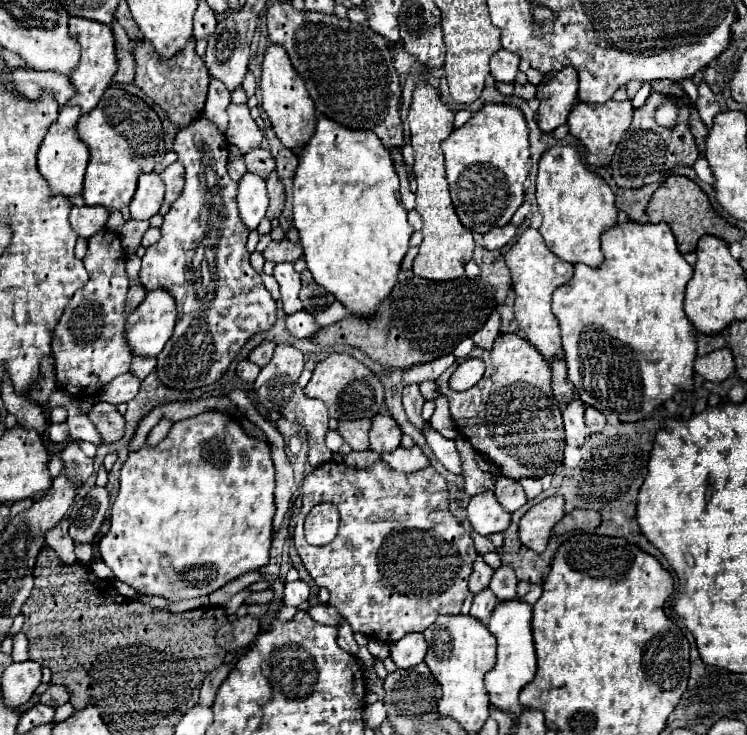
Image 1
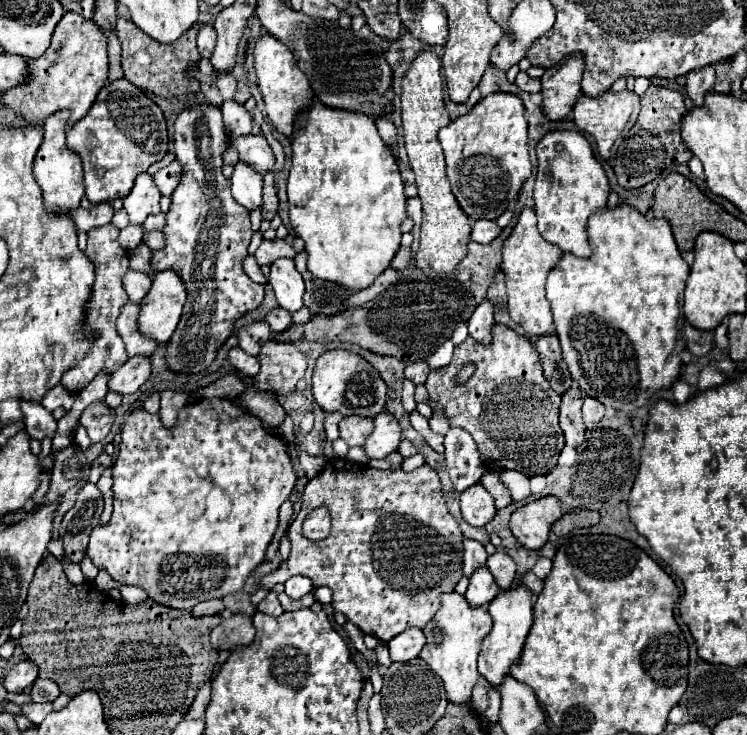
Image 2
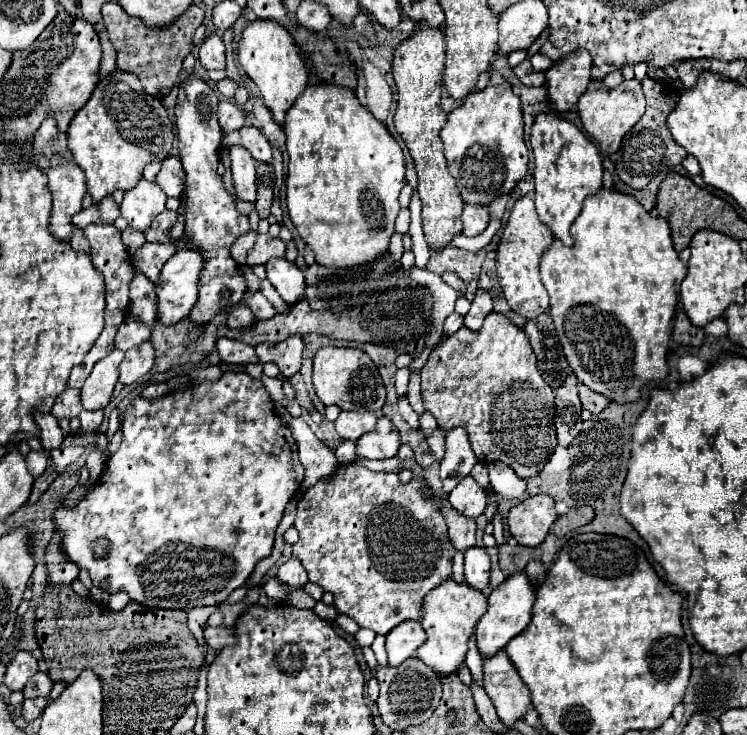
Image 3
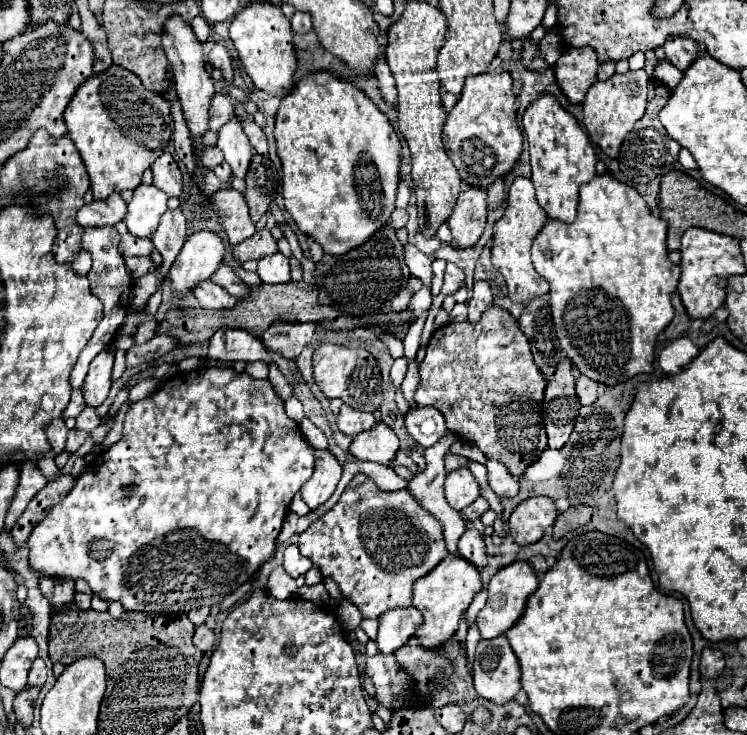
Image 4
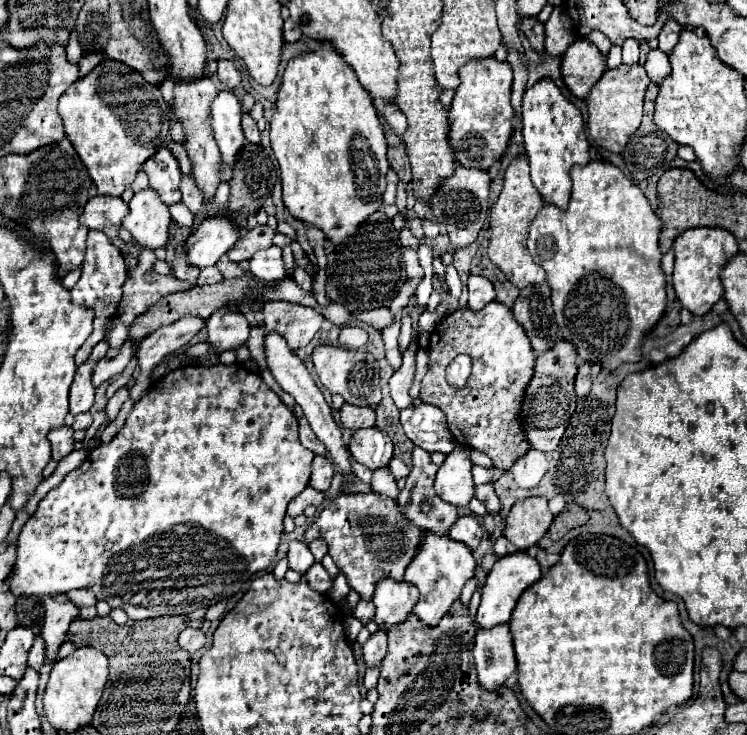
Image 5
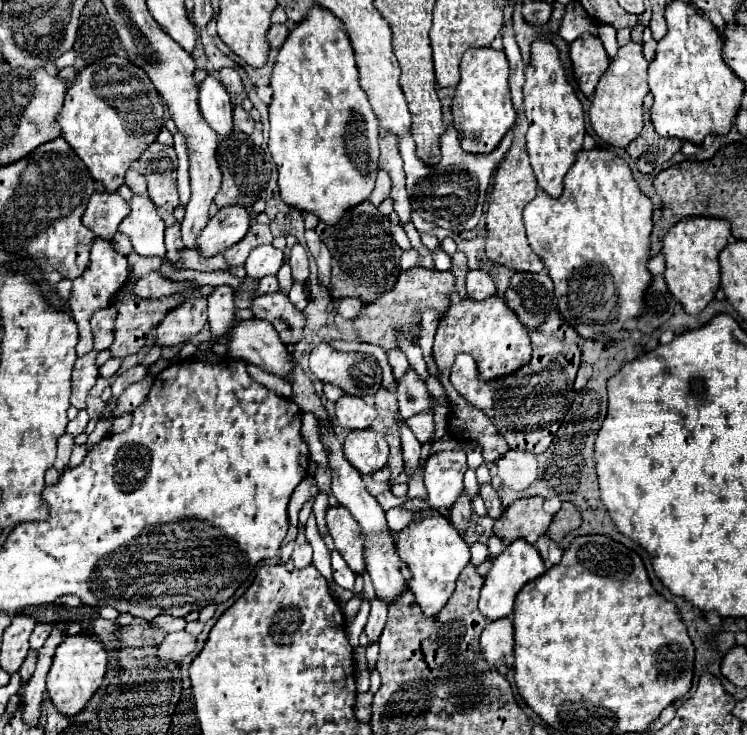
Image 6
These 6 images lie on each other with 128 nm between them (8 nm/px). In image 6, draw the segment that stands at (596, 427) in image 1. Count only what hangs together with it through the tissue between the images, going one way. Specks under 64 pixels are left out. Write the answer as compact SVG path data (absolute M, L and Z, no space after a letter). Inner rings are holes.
M582 362L580 370L578 370L578 376L576 376L576 382L574 382L574 390L582 390L586 386L586 382L590 380L590 376L592 376L592 364Z

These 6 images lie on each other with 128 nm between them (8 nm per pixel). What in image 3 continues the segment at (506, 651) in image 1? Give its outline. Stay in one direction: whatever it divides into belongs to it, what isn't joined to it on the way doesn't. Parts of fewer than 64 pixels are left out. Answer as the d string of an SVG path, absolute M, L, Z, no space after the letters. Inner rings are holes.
M514 572L510 578L506 578L498 588L494 588L488 596L488 610L476 624L476 640L478 648L484 658L496 654L500 648L504 648L512 636L520 634L532 618L532 606L534 606L536 592L524 572Z

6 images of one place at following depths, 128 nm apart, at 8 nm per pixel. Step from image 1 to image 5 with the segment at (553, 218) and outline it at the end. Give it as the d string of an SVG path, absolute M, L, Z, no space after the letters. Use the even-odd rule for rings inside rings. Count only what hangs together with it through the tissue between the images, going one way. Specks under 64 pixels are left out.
M542 78L524 92L522 134L524 134L524 146L530 160L534 186L542 194L544 202L556 204L558 208L566 208L572 190L570 168L574 164L590 162L588 156L590 144L586 140L584 120L580 110L560 92L560 88L552 82L552 78Z

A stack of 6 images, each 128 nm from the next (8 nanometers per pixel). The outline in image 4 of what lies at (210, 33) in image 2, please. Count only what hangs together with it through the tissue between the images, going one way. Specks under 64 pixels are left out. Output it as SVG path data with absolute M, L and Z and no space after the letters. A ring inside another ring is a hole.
M216 44L216 46L208 52L206 60L208 60L214 68L218 68L218 70L222 72L222 76L224 76L224 80L226 80L228 84L232 84L232 80L234 80L234 70L232 70L232 62L230 62L230 56L228 56L228 52L226 52L224 46Z

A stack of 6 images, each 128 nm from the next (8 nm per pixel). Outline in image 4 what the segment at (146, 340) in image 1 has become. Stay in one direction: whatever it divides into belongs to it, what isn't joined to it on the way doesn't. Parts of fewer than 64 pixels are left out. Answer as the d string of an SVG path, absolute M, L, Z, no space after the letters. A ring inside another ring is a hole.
M200 230L192 234L184 242L178 258L170 268L172 288L180 294L186 294L198 282L210 278L210 274L220 266L224 252L224 240L216 232Z

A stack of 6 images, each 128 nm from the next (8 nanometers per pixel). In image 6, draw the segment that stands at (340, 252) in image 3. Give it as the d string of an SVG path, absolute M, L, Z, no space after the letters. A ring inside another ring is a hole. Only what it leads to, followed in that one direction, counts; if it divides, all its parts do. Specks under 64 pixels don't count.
M312 4L308 16L290 28L270 74L270 88L274 94L270 102L268 148L278 166L282 200L298 210L314 212L326 224L336 224L348 208L368 200L378 172L378 118L358 78L354 48L342 22L324 6Z

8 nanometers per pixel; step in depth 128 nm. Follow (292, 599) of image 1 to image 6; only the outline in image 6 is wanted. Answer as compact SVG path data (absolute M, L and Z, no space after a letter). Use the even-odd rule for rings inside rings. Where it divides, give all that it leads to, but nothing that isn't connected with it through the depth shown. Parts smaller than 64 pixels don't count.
M300 530L298 532L298 538L296 538L296 548L292 552L292 560L294 560L294 566L296 568L306 568L312 564L312 546L310 542L306 540L304 532Z

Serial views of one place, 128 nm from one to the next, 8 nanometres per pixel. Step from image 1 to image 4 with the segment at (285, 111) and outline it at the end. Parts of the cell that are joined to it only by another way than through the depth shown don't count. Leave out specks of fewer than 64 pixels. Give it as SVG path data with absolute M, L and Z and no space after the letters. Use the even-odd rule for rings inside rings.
M252 2L240 10L230 22L230 40L234 42L238 56L244 64L246 74L252 78L254 86L268 92L284 96L294 84L296 58L290 20L282 14L280 6L274 2Z

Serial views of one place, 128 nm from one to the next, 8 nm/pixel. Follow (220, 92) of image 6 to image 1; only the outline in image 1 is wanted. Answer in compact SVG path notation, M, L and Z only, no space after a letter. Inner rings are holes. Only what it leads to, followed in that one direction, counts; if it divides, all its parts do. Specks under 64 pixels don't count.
M246 172L238 182L238 210L248 230L254 230L260 224L266 206L268 206L268 194L266 194L264 178Z

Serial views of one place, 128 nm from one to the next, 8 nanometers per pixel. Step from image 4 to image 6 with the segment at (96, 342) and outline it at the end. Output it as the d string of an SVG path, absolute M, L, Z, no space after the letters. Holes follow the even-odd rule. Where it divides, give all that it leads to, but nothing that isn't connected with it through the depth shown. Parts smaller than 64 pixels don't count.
M104 238L94 240L90 256L92 256L92 264L80 278L76 278L72 282L72 296L68 300L68 306L70 306L72 314L74 314L74 320L76 320L79 330L79 342L76 344L76 354L78 356L93 350L92 330L89 323L90 314L94 310L110 306L116 292L124 286L124 280L128 280L128 268L130 268L126 256L118 254L112 248L112 242L104 240Z

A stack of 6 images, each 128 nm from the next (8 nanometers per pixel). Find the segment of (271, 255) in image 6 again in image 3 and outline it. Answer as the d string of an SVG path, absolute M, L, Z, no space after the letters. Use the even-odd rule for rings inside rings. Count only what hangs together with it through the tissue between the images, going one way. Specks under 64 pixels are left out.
M286 258L268 260L266 278L284 298L284 302L294 304L296 300L304 298L304 274L298 270L296 264L288 262Z

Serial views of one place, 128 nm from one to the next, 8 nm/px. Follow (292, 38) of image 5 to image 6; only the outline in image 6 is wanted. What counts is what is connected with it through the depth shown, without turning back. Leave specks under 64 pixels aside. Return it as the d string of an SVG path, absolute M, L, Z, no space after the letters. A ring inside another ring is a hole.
M272 24L266 34L266 40L270 48L280 48L286 36L288 36L288 24Z

